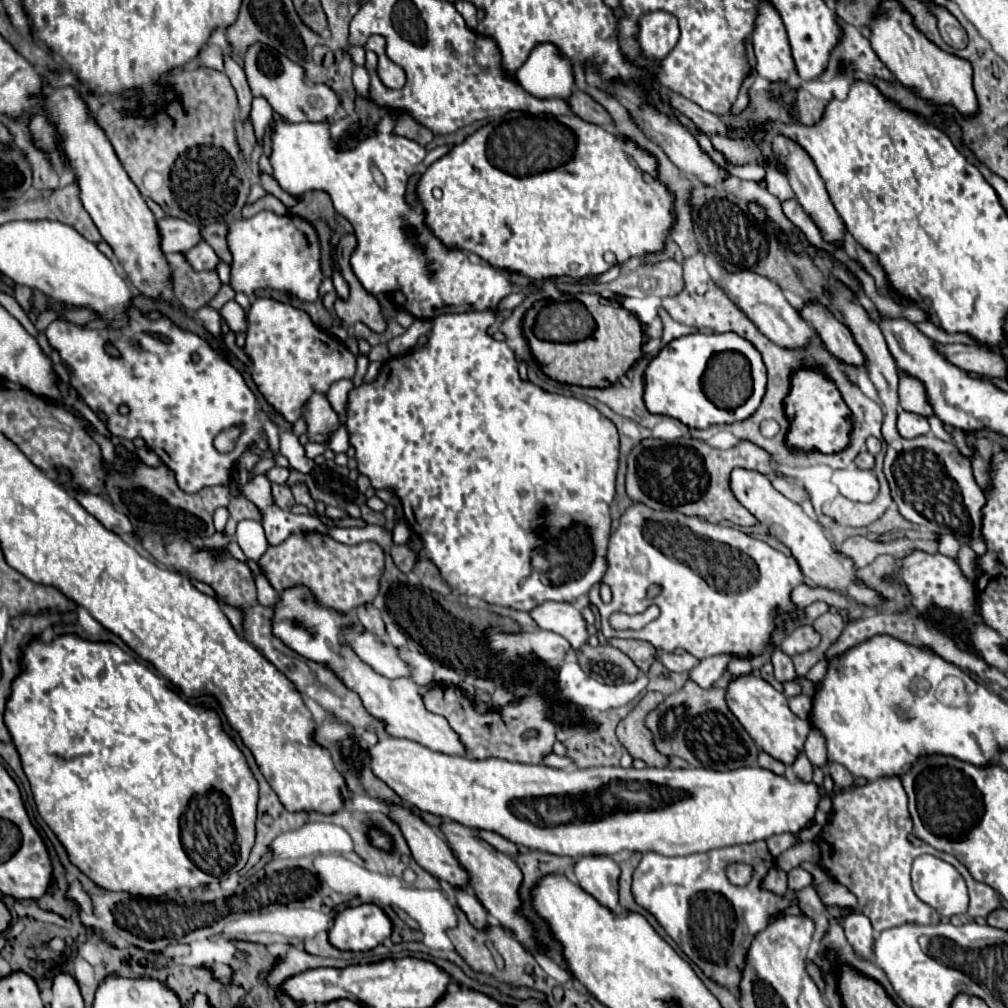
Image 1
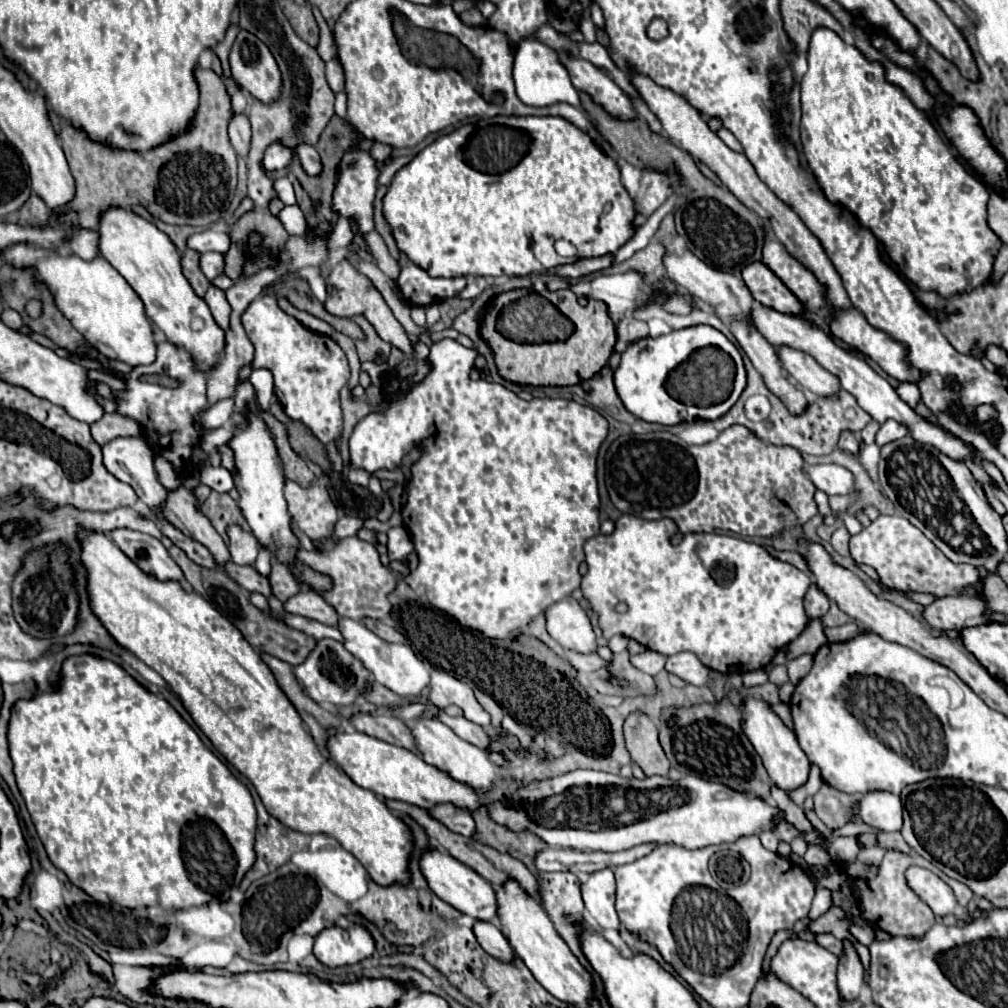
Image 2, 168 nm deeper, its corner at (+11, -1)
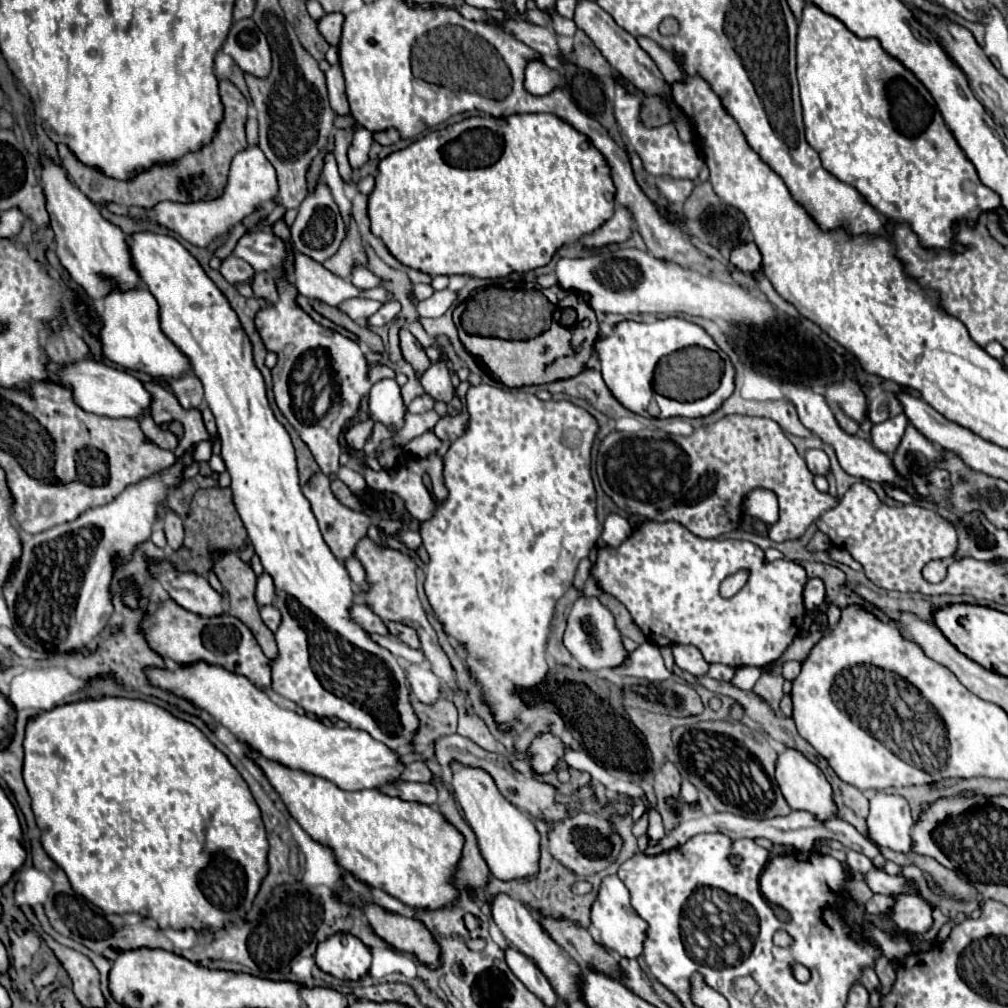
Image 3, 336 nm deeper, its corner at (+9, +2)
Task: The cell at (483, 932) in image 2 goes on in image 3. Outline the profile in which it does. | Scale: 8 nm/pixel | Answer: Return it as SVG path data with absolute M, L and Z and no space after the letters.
M506 946L504 948L504 958L506 964L510 966L510 970L516 974L516 978L536 996L540 996L544 1000L544 1004L554 1006L558 1002L556 992L552 990L550 982L546 980L546 976L542 974L542 970L534 964L532 958L528 958L526 954L522 954L520 950L516 950L514 946Z

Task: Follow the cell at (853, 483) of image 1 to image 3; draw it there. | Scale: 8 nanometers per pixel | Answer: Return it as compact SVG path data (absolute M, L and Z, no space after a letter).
M812 448L812 450L808 450L806 452L806 456L804 456L804 460L806 460L806 464L808 464L808 470L814 474L814 476L826 476L828 472L830 472L830 460L828 460L828 456L822 452L822 450L816 450L816 448Z

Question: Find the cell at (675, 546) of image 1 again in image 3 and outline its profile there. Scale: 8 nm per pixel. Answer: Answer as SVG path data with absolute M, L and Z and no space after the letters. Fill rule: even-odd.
M642 520L640 526L636 526L632 530L632 534L628 536L628 540L624 540L618 548L610 548L610 546L598 546L596 548L598 552L598 558L596 562L592 564L590 568L590 576L598 582L600 590L606 592L606 594L612 594L614 598L618 598L626 608L628 612L632 614L632 620L636 622L636 626L642 630L642 634L648 638L648 642L656 644L656 646L674 646L674 644L692 644L696 646L704 660L708 664L726 664L730 668L740 668L740 666L766 666L774 660L778 660L782 656L782 652L790 646L790 642L798 636L800 632L800 626L804 622L804 614L806 614L806 608L804 608L804 600L802 600L802 590L804 590L804 584L808 580L806 576L806 570L798 564L798 562L792 562L792 560L774 560L774 562L766 562L764 558L764 550L752 542L746 542L746 540L720 540L720 538L712 538L712 540L706 540L706 538L698 538L694 536L692 532L688 532L682 524L678 522L652 522L652 520ZM740 570L746 570L748 572L748 582L746 586L732 598L722 598L720 592L718 592L718 586L724 578L740 572Z

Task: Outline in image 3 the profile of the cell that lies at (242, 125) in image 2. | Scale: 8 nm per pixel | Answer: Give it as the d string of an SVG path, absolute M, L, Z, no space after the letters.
M248 146L234 156L228 176L228 188L224 188L224 196L220 200L214 200L212 204L156 204L156 208L142 212L156 218L160 226L178 232L184 240L192 242L194 246L206 246L214 236L228 232L262 202L272 200L276 192L278 184L272 164L266 160L258 146Z

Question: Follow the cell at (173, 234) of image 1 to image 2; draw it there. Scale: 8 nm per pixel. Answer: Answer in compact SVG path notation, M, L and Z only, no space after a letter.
M217 222L210 225L207 230L196 233L188 239L188 247L190 249L196 249L200 253L206 253L206 251L216 251L216 253L222 253L226 255L228 249L230 249L230 235L228 231L220 228Z

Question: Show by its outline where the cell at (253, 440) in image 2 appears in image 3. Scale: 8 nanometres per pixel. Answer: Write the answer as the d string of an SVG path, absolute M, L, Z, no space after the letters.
M134 232L134 234L128 234L128 248L130 248L130 256L132 256L132 266L134 270L138 272L140 276L140 282L150 290L150 294L156 298L158 302L158 308L160 308L160 326L162 326L162 332L174 342L174 346L188 358L190 362L190 368L192 368L192 374L198 376L204 384L204 398L216 418L216 424L218 424L218 436L222 440L222 460L226 464L226 470L230 472L232 476L232 492L234 492L234 504L236 504L236 510L244 522L244 528L248 532L248 540L252 542L256 554L260 556L260 562L264 566L264 570L272 576L274 580L274 586L276 586L276 608L282 612L282 624L280 628L276 630L276 642L278 642L278 658L274 662L270 662L272 666L272 690L292 702L296 702L298 706L302 706L306 712L310 714L316 714L316 716L324 716L324 718L330 718L330 716L338 716L340 720L346 720L352 728L358 728L358 730L366 730L372 738L384 742L388 748L396 750L398 746L402 744L412 744L412 736L414 736L414 730L418 726L416 722L416 716L412 712L412 708L408 706L408 686L404 684L404 670L402 666L398 664L396 656L392 656L386 648L374 644L368 634L358 626L358 624L352 624L348 620L348 608L352 606L354 602L354 590L352 590L352 580L346 572L346 568L342 566L340 560L336 560L336 556L330 552L330 548L324 544L322 540L322 534L320 534L320 528L316 524L316 518L310 510L310 502L304 498L304 494L300 492L300 484L298 484L298 470L296 470L296 456L294 456L294 448L292 448L292 442L290 442L290 436L288 432L284 430L284 426L274 418L270 406L268 406L268 400L266 400L266 386L264 386L264 378L262 374L258 372L258 368L254 366L254 360L252 360L252 344L248 340L248 336L244 334L240 322L238 322L238 316L236 312L228 306L226 298L222 296L222 292L216 288L216 284L206 276L206 272L200 268L200 264L196 262L196 258L178 242L174 240L172 236L168 234L156 234L156 232Z

